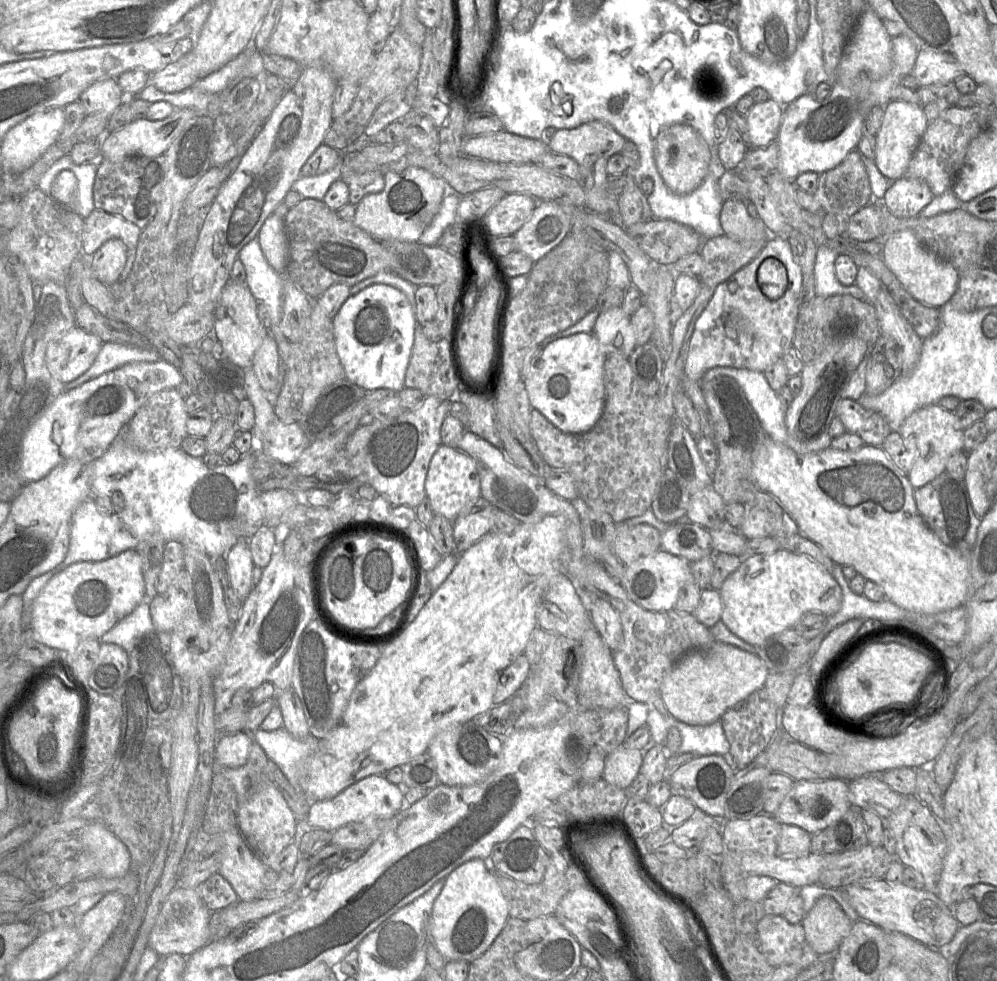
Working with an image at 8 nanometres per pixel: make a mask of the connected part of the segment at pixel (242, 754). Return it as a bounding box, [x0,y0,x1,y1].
[216,731,253,768]

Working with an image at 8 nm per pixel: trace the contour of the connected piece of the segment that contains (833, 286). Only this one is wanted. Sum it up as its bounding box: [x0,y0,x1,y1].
[815,245,869,301]

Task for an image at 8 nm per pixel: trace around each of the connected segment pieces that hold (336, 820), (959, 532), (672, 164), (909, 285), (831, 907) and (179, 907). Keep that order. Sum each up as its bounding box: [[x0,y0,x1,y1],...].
[[306,774,405,832],[914,471,981,554],[654,123,711,195],[881,230,960,308],[801,896,853,955],[148,888,211,957]]

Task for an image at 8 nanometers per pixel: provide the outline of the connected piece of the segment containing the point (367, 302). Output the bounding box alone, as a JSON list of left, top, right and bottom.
[332,284,418,392]

